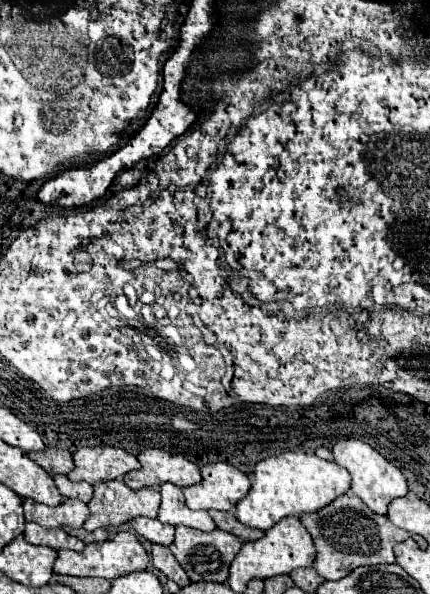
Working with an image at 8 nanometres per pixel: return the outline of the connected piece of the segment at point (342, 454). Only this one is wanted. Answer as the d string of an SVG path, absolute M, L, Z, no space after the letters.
M340 439L334 447L334 461L342 467L348 469L352 475L352 493L358 495L374 513L386 515L388 505L396 497L406 497L408 495L408 483L406 477L402 475L400 469L396 469L392 463L388 463L376 449L372 449L368 443L360 439Z

